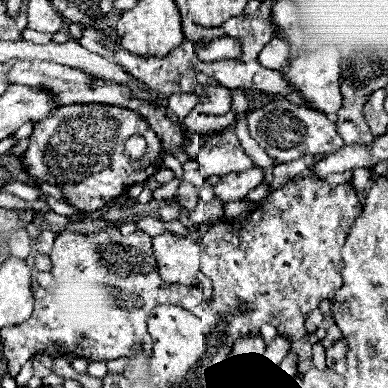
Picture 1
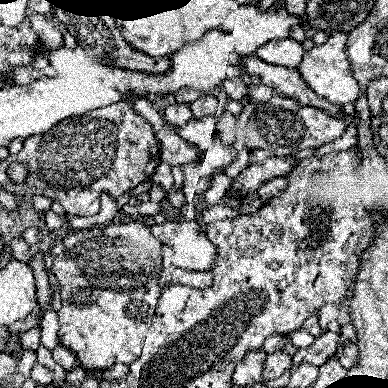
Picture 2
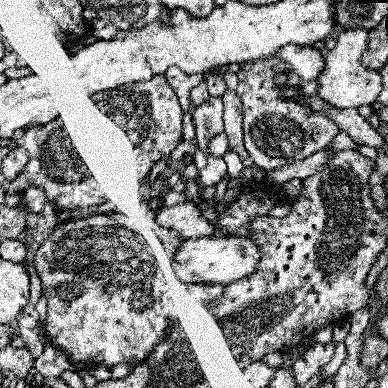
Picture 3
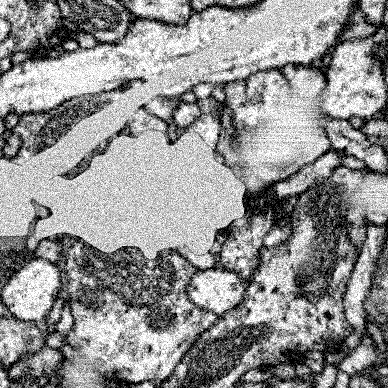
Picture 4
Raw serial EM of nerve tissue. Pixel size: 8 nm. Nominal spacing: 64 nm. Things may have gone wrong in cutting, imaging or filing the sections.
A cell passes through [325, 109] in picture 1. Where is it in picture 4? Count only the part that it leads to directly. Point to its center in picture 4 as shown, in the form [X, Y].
[356, 88]

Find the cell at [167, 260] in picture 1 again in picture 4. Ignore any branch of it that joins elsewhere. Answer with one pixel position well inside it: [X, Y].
[215, 290]

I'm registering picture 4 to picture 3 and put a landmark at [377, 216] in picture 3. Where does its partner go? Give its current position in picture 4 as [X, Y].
[352, 234]

